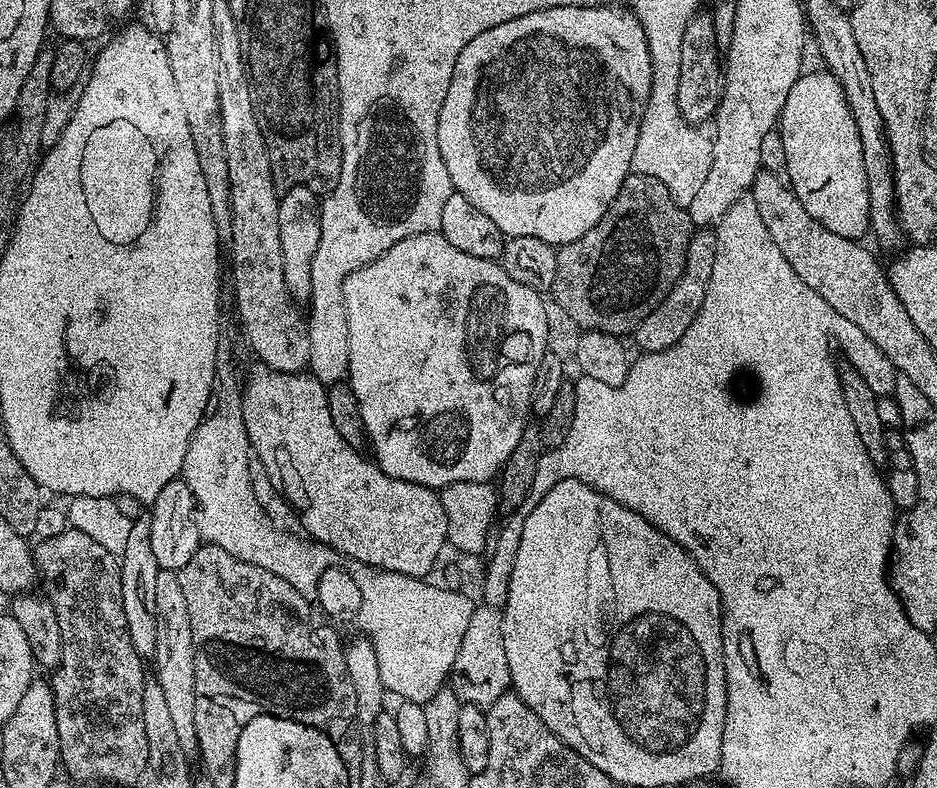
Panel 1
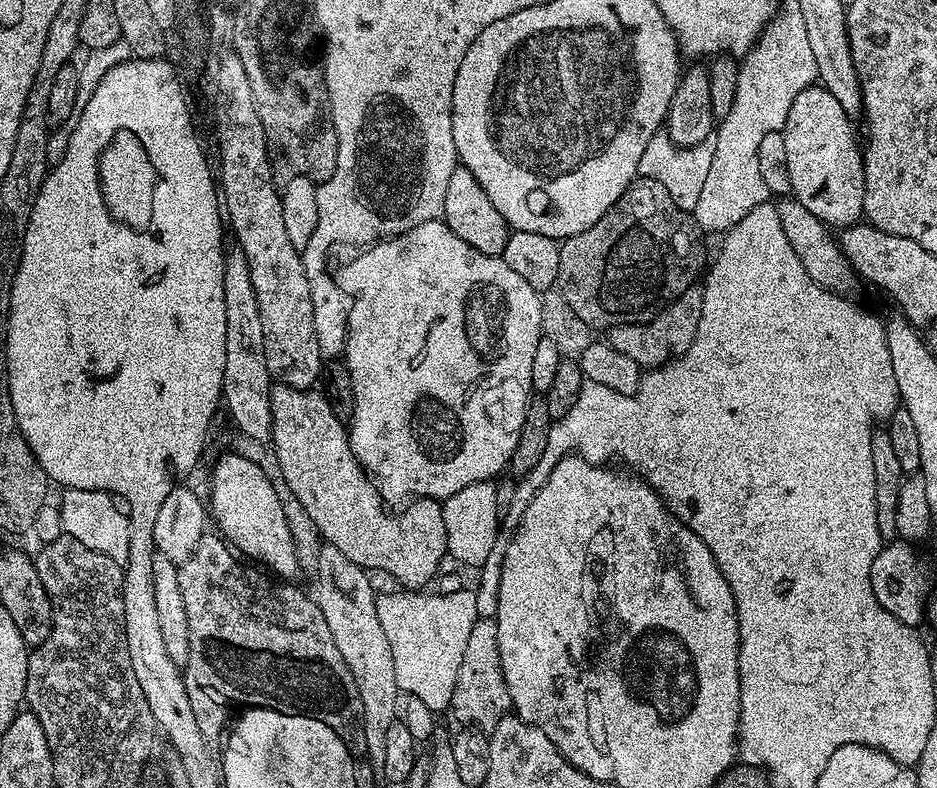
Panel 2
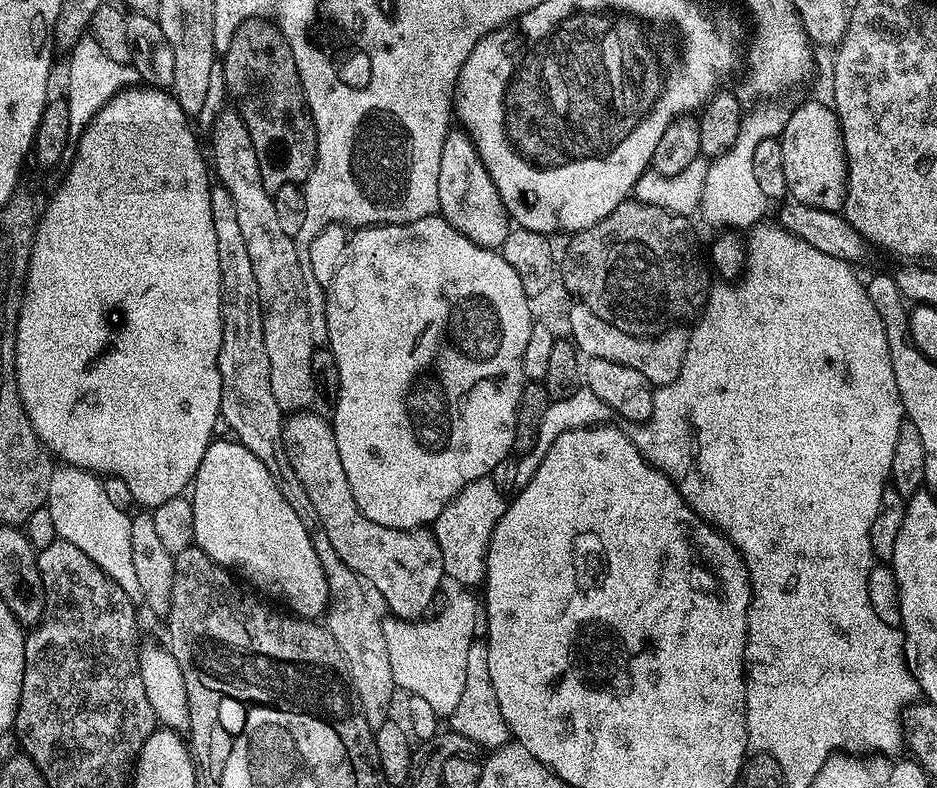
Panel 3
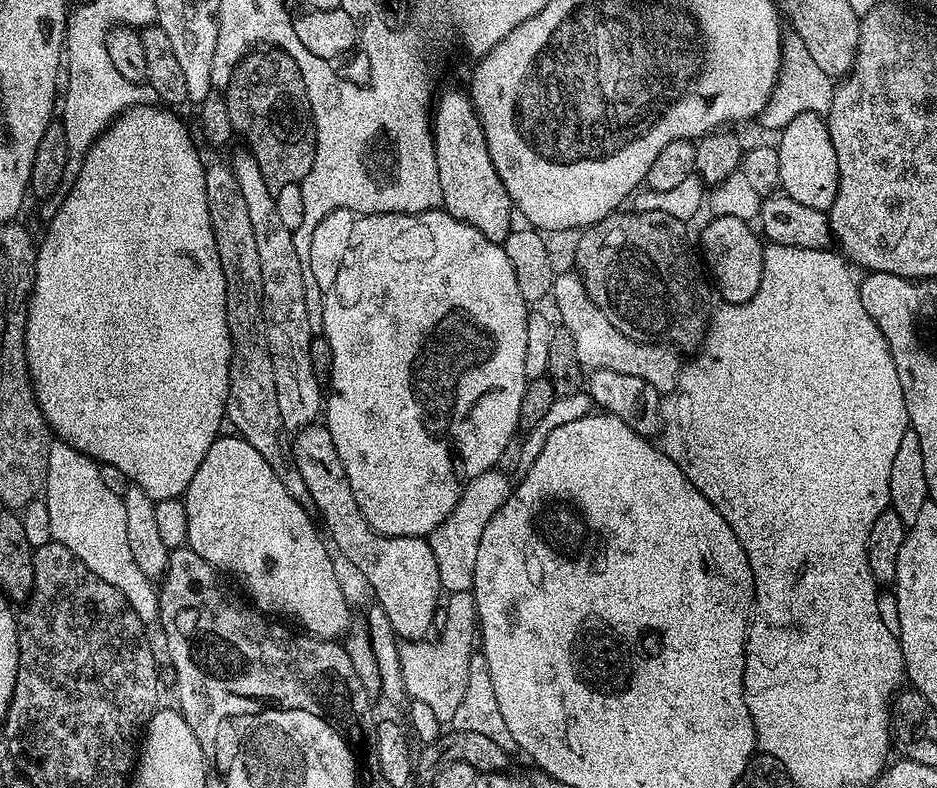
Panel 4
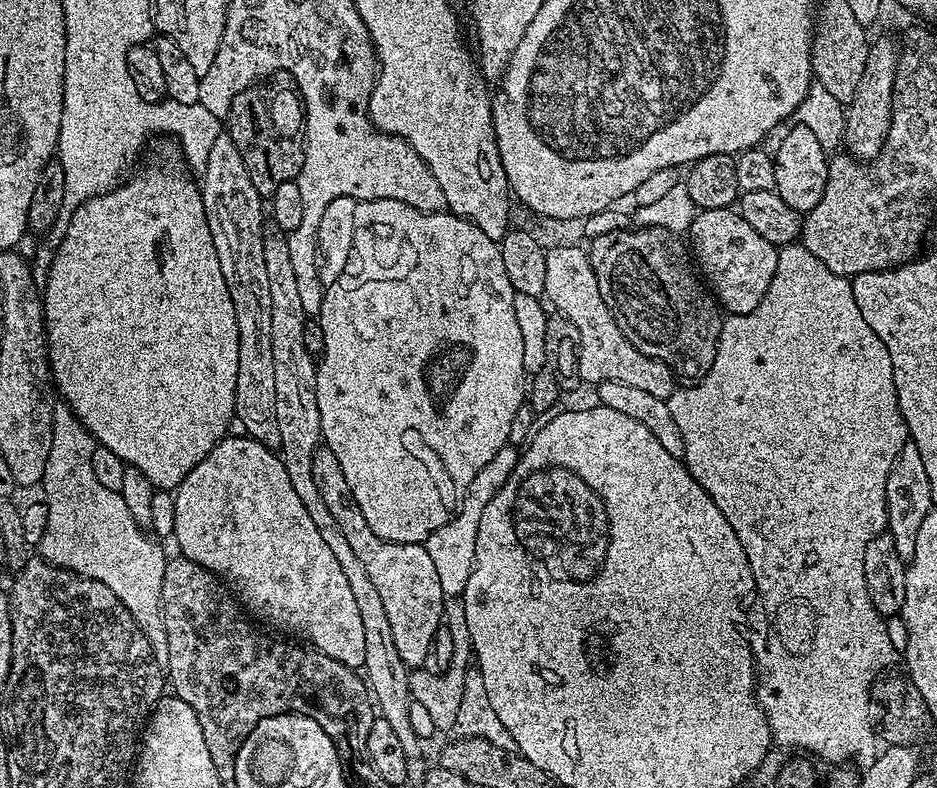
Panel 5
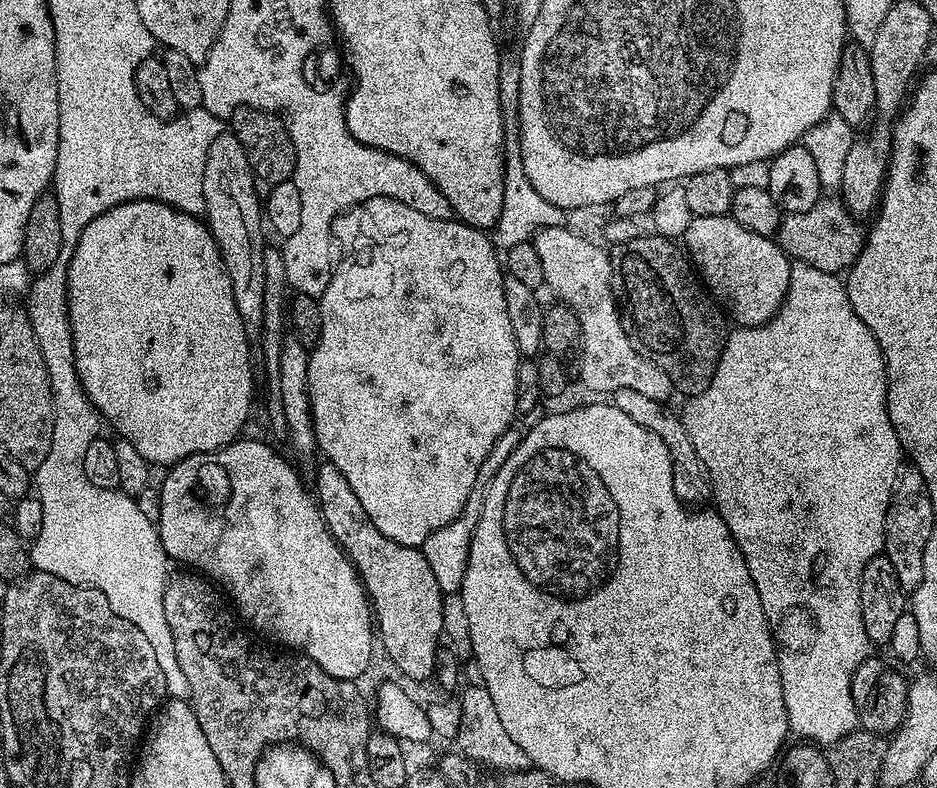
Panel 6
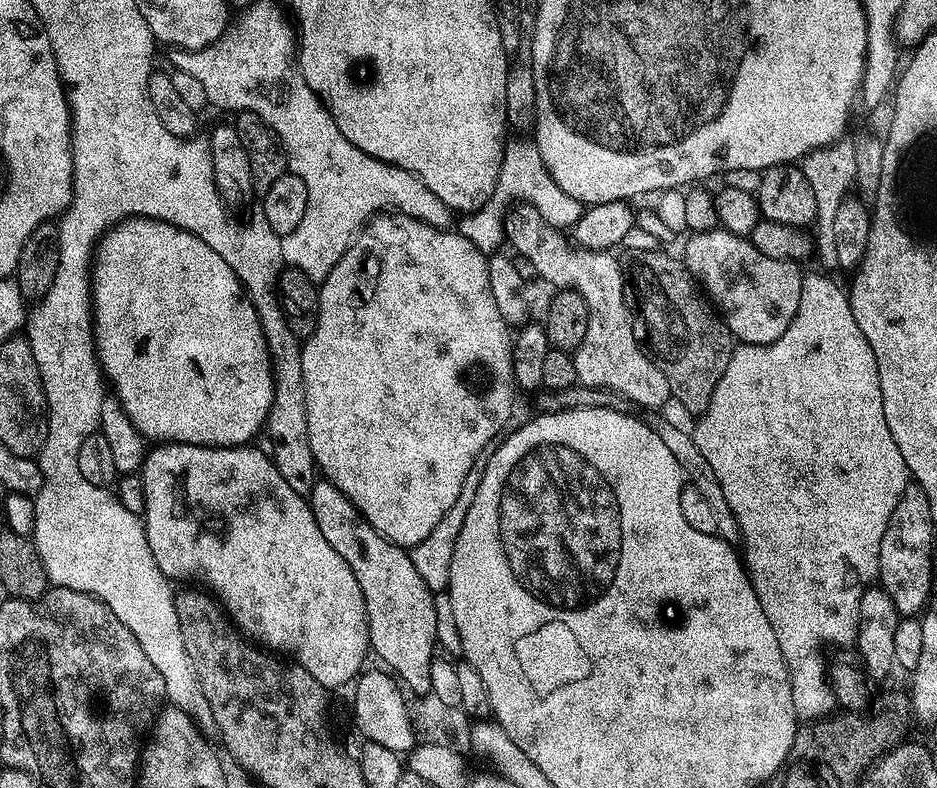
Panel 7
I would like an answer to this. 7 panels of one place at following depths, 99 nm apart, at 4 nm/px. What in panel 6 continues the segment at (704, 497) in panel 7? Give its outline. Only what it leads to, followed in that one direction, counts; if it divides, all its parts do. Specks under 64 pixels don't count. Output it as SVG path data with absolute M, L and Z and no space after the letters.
M618 390L611 393L610 402L618 410L622 410L622 414L627 414L628 417L634 418L634 422L638 422L638 426L658 434L658 438L662 438L662 442L666 442L666 450L672 455L674 465L672 477L676 487L676 497L680 501L696 506L699 505L696 504L699 500L705 499L707 501L711 497L712 485L709 484L707 476L704 475L704 467L700 464L698 454L690 442L690 434L686 434L684 421L677 413L675 416L668 409L668 406L665 406L661 401L654 398L645 398L643 394L638 394L638 390Z

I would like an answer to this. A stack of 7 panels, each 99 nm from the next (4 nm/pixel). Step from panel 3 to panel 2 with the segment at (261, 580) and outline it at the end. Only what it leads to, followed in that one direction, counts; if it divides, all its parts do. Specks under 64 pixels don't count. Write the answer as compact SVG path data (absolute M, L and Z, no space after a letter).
M224 456L213 466L210 516L211 519L212 516L216 519L215 527L219 535L237 553L261 560L265 569L273 568L277 572L275 575L280 578L292 578L299 570L296 540L292 537L292 528L288 525L284 504L280 501L271 478L250 457Z

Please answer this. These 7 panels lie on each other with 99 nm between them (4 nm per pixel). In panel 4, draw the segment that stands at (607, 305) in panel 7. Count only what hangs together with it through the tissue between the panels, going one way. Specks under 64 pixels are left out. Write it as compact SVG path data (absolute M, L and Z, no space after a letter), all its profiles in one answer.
M561 271L557 275L552 284L550 300L556 303L559 323L570 334L570 338L574 338L574 350L578 350L578 358L585 369L618 370L618 374L631 374L634 378L642 378L642 382L650 382L650 386L662 394L675 390L680 380L681 353L667 344L647 344L622 334L618 326L614 326L614 322L610 322L610 318L598 310L575 271Z

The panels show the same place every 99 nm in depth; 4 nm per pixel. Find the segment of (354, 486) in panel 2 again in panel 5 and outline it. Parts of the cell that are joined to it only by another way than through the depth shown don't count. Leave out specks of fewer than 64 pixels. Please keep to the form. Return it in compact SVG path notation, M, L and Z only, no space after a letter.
M321 446L314 454L314 483L318 485L318 494L322 494L342 534L350 541L354 554L358 554L362 566L366 566L370 582L374 582L374 587L382 597L390 626L394 629L394 646L398 646L402 662L409 670L423 669L432 652L432 639L439 628L441 631L446 603L446 594L438 583L438 574L434 571L430 554L426 554L423 544L395 544L378 538L378 534L370 530L370 522L366 522L362 510L358 510L358 502L354 502L350 486L346 486L342 465L329 448Z

